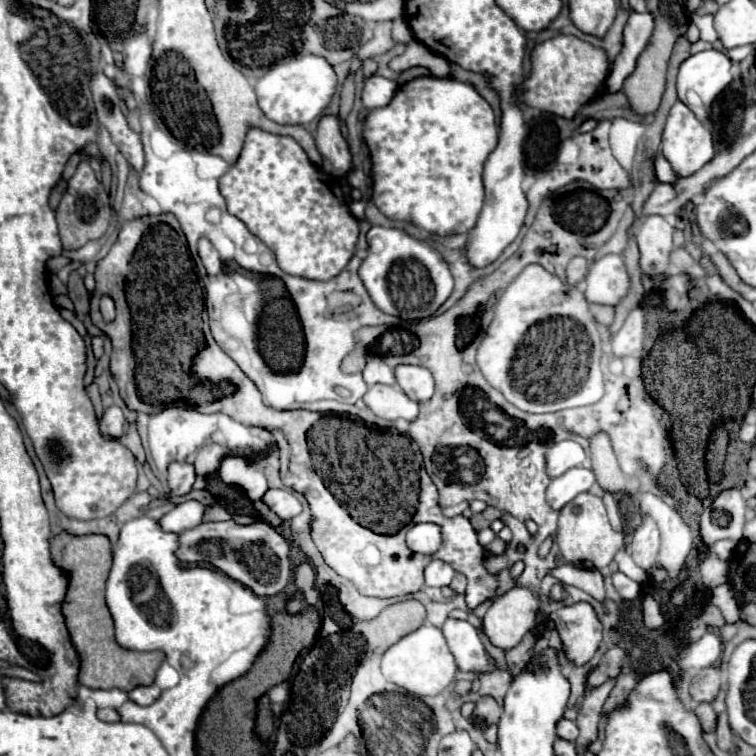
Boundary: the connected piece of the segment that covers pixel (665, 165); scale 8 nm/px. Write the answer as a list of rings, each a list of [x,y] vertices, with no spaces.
[[[662,155],[656,157],[656,161],[654,161],[654,169],[656,169],[656,179],[662,181],[662,183],[674,183],[674,179],[678,179],[678,177],[674,175],[670,163],[668,163]]]

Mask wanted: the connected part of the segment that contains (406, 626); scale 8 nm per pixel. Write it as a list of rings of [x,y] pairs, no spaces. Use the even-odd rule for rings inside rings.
[[[408,599],[386,607],[376,619],[354,621],[352,631],[358,631],[374,653],[384,653],[388,647],[398,643],[398,639],[416,631],[424,623],[424,617],[424,605],[416,599]]]

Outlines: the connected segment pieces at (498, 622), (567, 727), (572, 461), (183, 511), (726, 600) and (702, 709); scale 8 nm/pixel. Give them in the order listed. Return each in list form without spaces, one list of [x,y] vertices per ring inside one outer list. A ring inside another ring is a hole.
[[[514,587],[498,597],[482,619],[482,631],[494,647],[514,649],[532,629],[536,615],[548,609],[546,597],[536,597],[526,587]]]
[[[560,719],[558,721],[558,727],[556,727],[556,733],[560,739],[566,739],[566,741],[576,741],[578,737],[578,727],[574,721],[568,721],[568,719]]]
[[[560,441],[554,443],[546,453],[546,475],[560,477],[570,467],[580,467],[586,459],[584,449],[576,441]]]
[[[186,501],[176,505],[168,515],[164,515],[160,523],[164,531],[180,533],[180,531],[198,527],[204,521],[204,513],[206,513],[204,505],[200,505],[198,501]]]
[[[724,583],[716,589],[712,589],[710,591],[710,603],[714,603],[722,611],[722,615],[728,623],[736,623],[740,619],[740,609],[738,609],[738,603],[734,597],[734,585]]]
[[[700,703],[694,711],[698,711],[698,717],[702,719],[702,729],[704,731],[714,731],[716,729],[716,711],[712,709],[710,703]]]

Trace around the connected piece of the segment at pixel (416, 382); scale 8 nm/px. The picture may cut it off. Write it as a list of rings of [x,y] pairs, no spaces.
[[[398,365],[396,381],[400,389],[414,401],[428,401],[434,393],[434,379],[426,367],[418,365]]]

